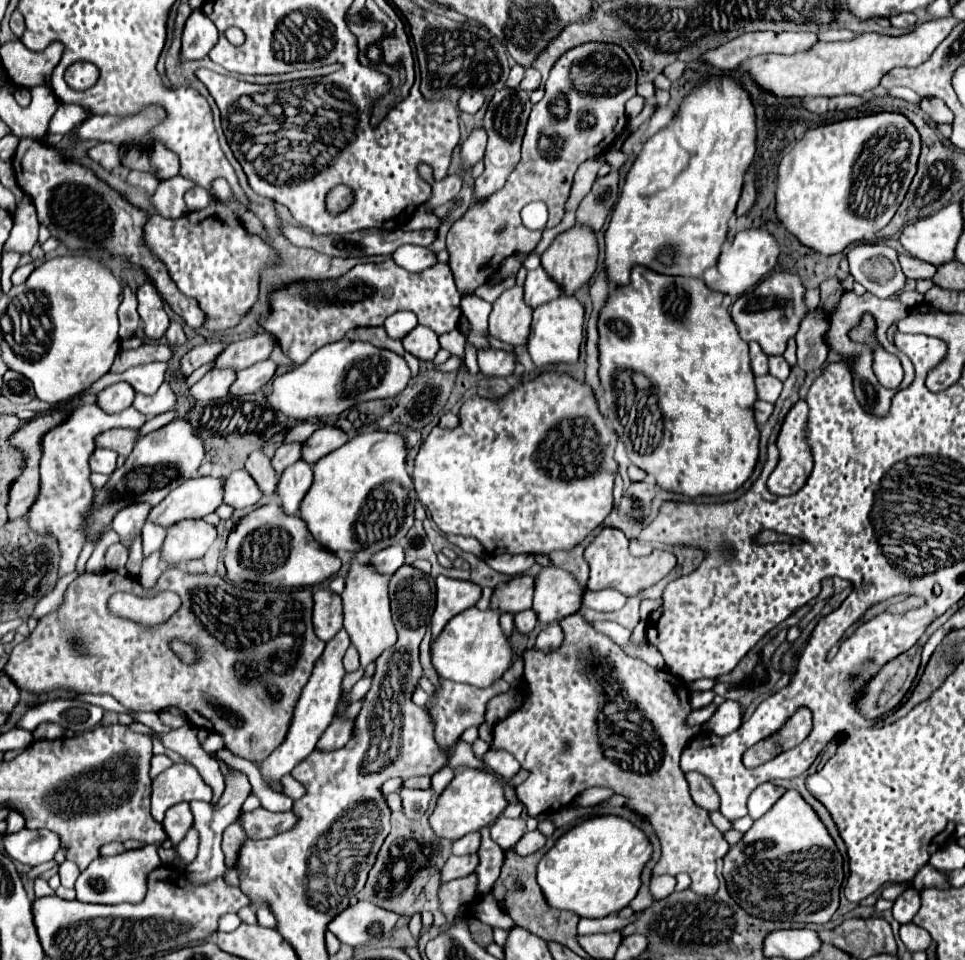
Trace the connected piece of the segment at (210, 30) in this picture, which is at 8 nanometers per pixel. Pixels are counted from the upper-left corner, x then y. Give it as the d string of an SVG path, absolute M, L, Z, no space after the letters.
M195 9L185 23L181 59L203 59L217 45L219 29L215 23L201 11Z

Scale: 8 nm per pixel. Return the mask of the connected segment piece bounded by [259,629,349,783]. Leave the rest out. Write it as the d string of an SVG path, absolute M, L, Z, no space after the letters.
M341 629L331 641L327 641L327 647L325 647L323 655L317 659L313 675L311 675L309 683L303 687L303 693L295 705L293 719L291 719L289 731L285 735L285 741L259 767L261 775L267 783L277 783L281 777L289 775L293 771L293 767L297 763L301 763L315 749L319 737L331 725L335 711L337 711L337 705L339 705L339 699L341 699L341 693L343 693L343 689L341 689L341 683L345 677L343 655L345 655L347 647L349 647L349 635L345 629Z

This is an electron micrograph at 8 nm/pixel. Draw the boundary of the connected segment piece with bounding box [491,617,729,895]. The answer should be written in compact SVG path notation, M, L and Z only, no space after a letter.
M565 617L561 627L565 641L557 651L541 653L531 649L525 653L523 683L527 687L521 707L493 729L491 747L507 749L521 767L531 773L515 789L519 801L527 805L529 815L541 815L561 809L589 787L607 787L627 799L623 807L635 811L653 825L661 843L661 859L653 867L653 875L687 873L691 877L691 891L713 895L719 887L715 863L729 851L729 843L723 839L721 831L713 827L707 811L693 803L685 773L679 767L681 751L697 733L697 727L685 727L685 719L691 713L687 685L669 671L655 669L641 659L625 655L615 641L597 633L581 617Z

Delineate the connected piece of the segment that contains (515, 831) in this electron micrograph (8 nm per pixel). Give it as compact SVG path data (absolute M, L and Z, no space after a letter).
M499 817L491 827L491 839L501 847L509 849L513 847L525 833L525 821L523 819L507 819Z

